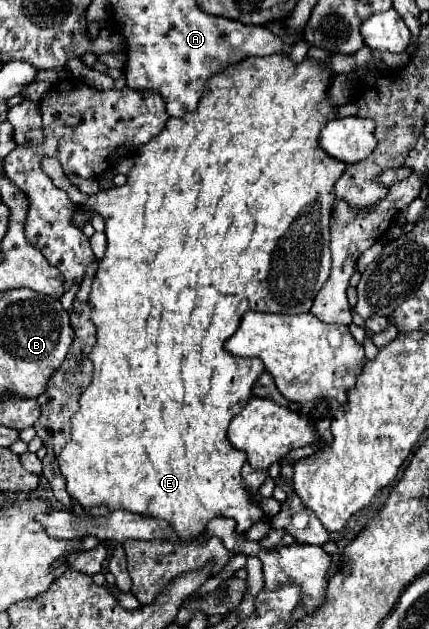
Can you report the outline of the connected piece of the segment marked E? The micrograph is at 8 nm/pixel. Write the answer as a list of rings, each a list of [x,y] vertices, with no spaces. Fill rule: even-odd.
[[[270,55],[270,57],[260,57],[260,59],[246,59],[222,75],[214,75],[208,83],[206,95],[202,95],[200,105],[196,111],[184,117],[170,117],[168,127],[164,127],[162,135],[158,139],[146,143],[142,151],[136,153],[134,157],[134,169],[128,173],[128,181],[122,187],[112,187],[108,191],[100,191],[96,195],[82,195],[78,187],[66,185],[64,189],[70,191],[70,197],[84,205],[84,209],[96,209],[106,219],[106,237],[108,237],[108,247],[98,263],[98,271],[94,275],[94,283],[90,289],[90,321],[96,327],[96,345],[92,347],[90,361],[94,365],[92,371],[92,381],[80,395],[80,407],[72,415],[72,439],[70,443],[62,449],[58,455],[58,465],[60,471],[68,483],[68,495],[76,499],[86,513],[90,513],[96,507],[106,507],[108,511],[124,509],[132,511],[138,515],[146,517],[156,517],[162,521],[168,521],[168,525],[174,529],[178,541],[170,539],[150,539],[150,541],[140,541],[140,539],[126,539],[122,543],[126,559],[128,559],[128,573],[132,577],[132,595],[142,603],[150,605],[154,599],[162,593],[164,587],[168,587],[178,575],[186,571],[198,571],[204,569],[208,563],[212,565],[210,575],[218,577],[222,569],[230,561],[230,551],[222,545],[218,537],[204,537],[206,525],[214,517],[230,517],[236,521],[236,533],[244,533],[248,527],[252,527],[256,521],[264,517],[264,511],[260,505],[252,499],[250,491],[246,491],[246,483],[240,475],[242,465],[246,461],[246,455],[242,451],[236,451],[228,439],[226,431],[232,421],[232,417],[248,403],[252,397],[252,387],[258,381],[258,377],[264,371],[264,365],[260,359],[236,359],[224,349],[226,339],[230,339],[238,325],[240,319],[246,311],[266,311],[266,313],[306,313],[312,307],[312,301],[316,293],[322,289],[324,281],[330,275],[330,211],[332,211],[332,201],[336,199],[334,195],[334,183],[346,169],[342,161],[330,159],[320,147],[318,147],[318,135],[320,129],[334,119],[336,107],[328,101],[326,89],[330,85],[332,73],[330,69],[320,67],[312,59],[304,59],[302,63],[290,61],[290,57],[284,55]],[[280,241],[280,273],[278,273],[278,255],[276,247]]]

